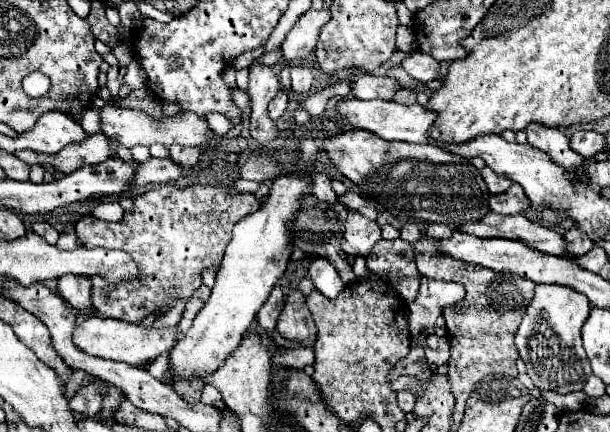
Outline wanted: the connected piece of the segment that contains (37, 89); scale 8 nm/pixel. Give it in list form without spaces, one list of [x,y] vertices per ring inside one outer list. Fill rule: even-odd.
[[[34,71],[24,77],[24,91],[30,97],[44,97],[44,93],[50,89],[50,79],[44,77],[42,73]]]

